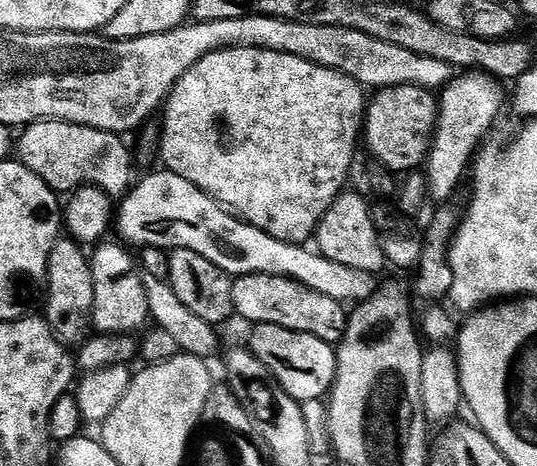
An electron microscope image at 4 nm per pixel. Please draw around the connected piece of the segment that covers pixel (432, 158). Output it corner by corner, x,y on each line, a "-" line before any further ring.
479,72
465,76
455,77
447,86
443,87
438,94
438,113
436,115
436,132
432,135
432,147
428,149
426,165
422,174
426,179
426,194
429,194
436,202
448,202
456,194
460,181
465,181
466,171
473,165
477,151
482,145
482,140
487,139
492,133
492,125
500,114
500,109
506,106
506,98
496,87
497,83
491,77

